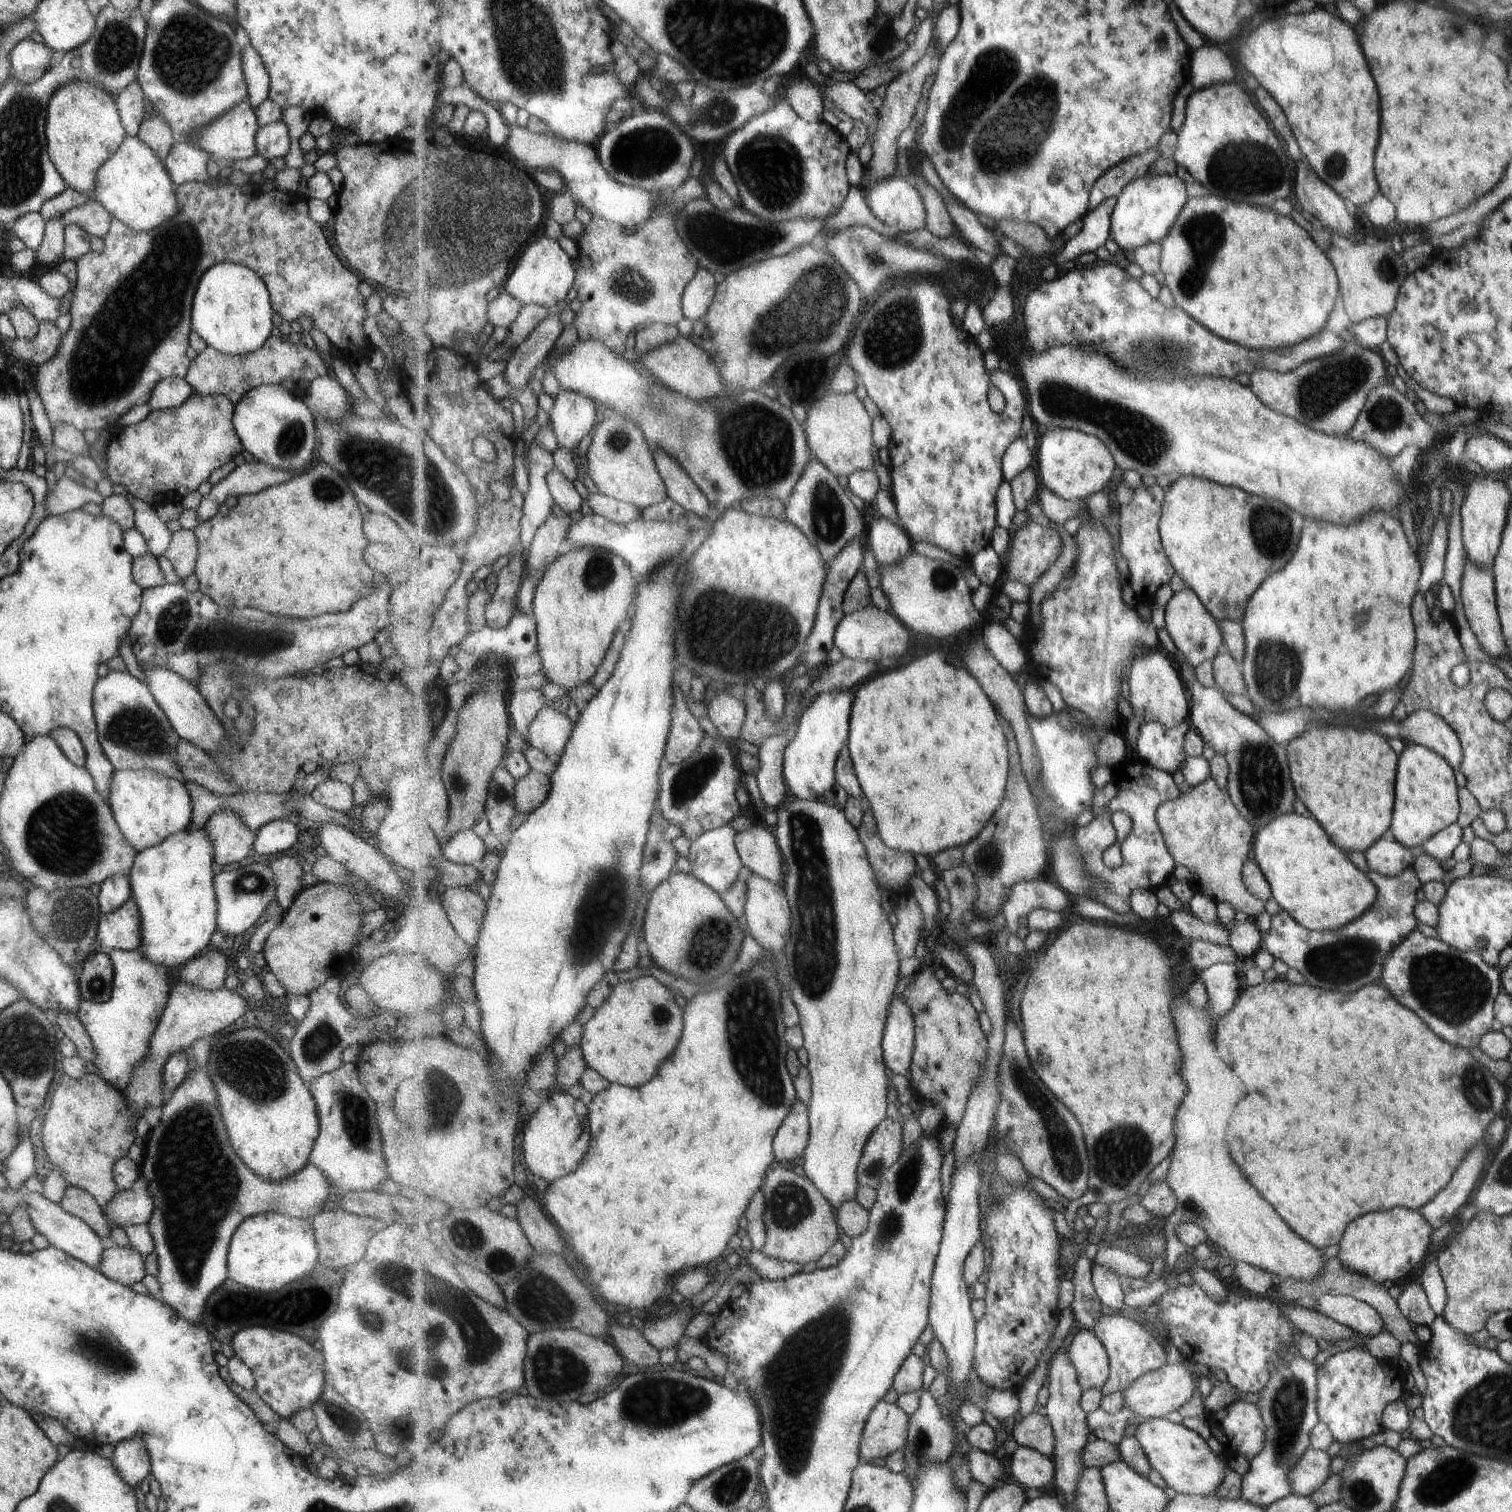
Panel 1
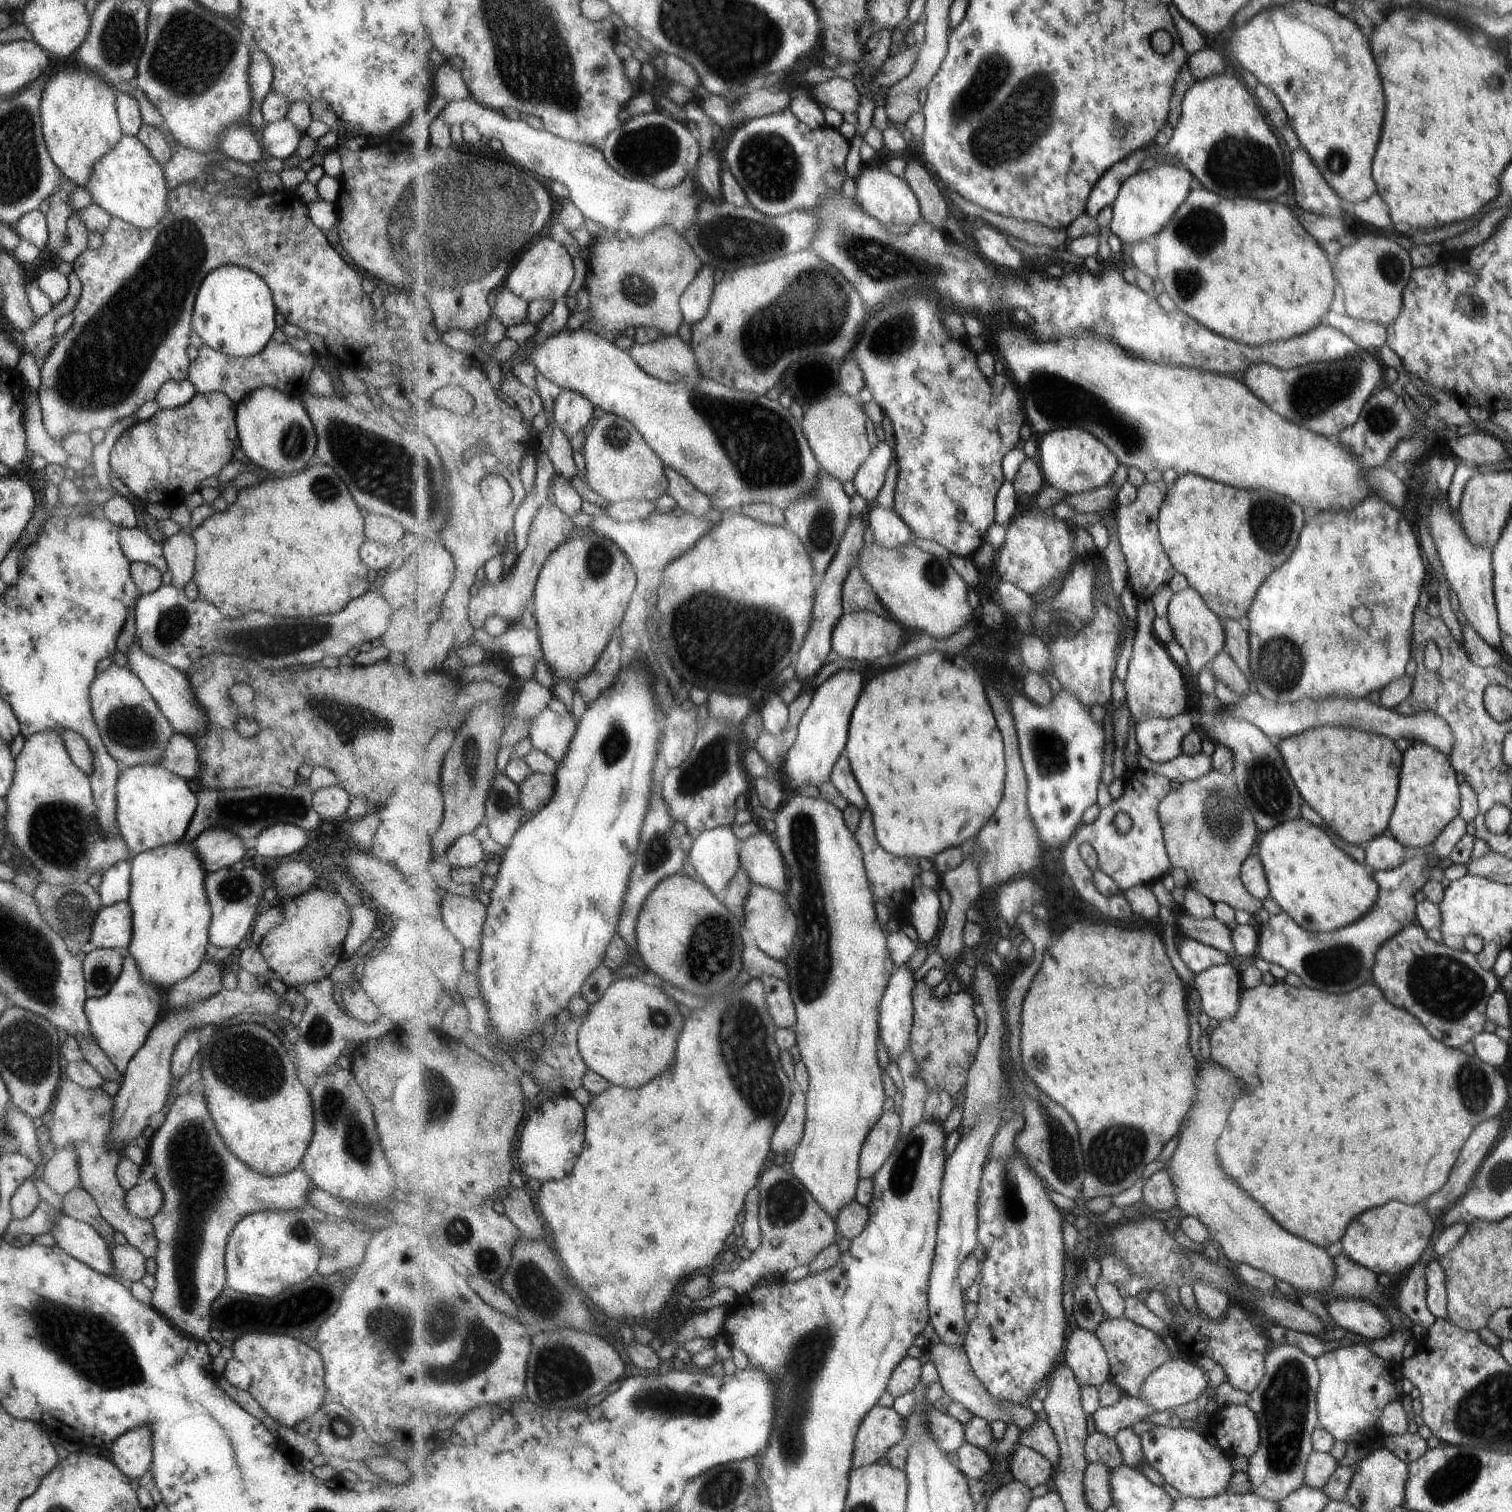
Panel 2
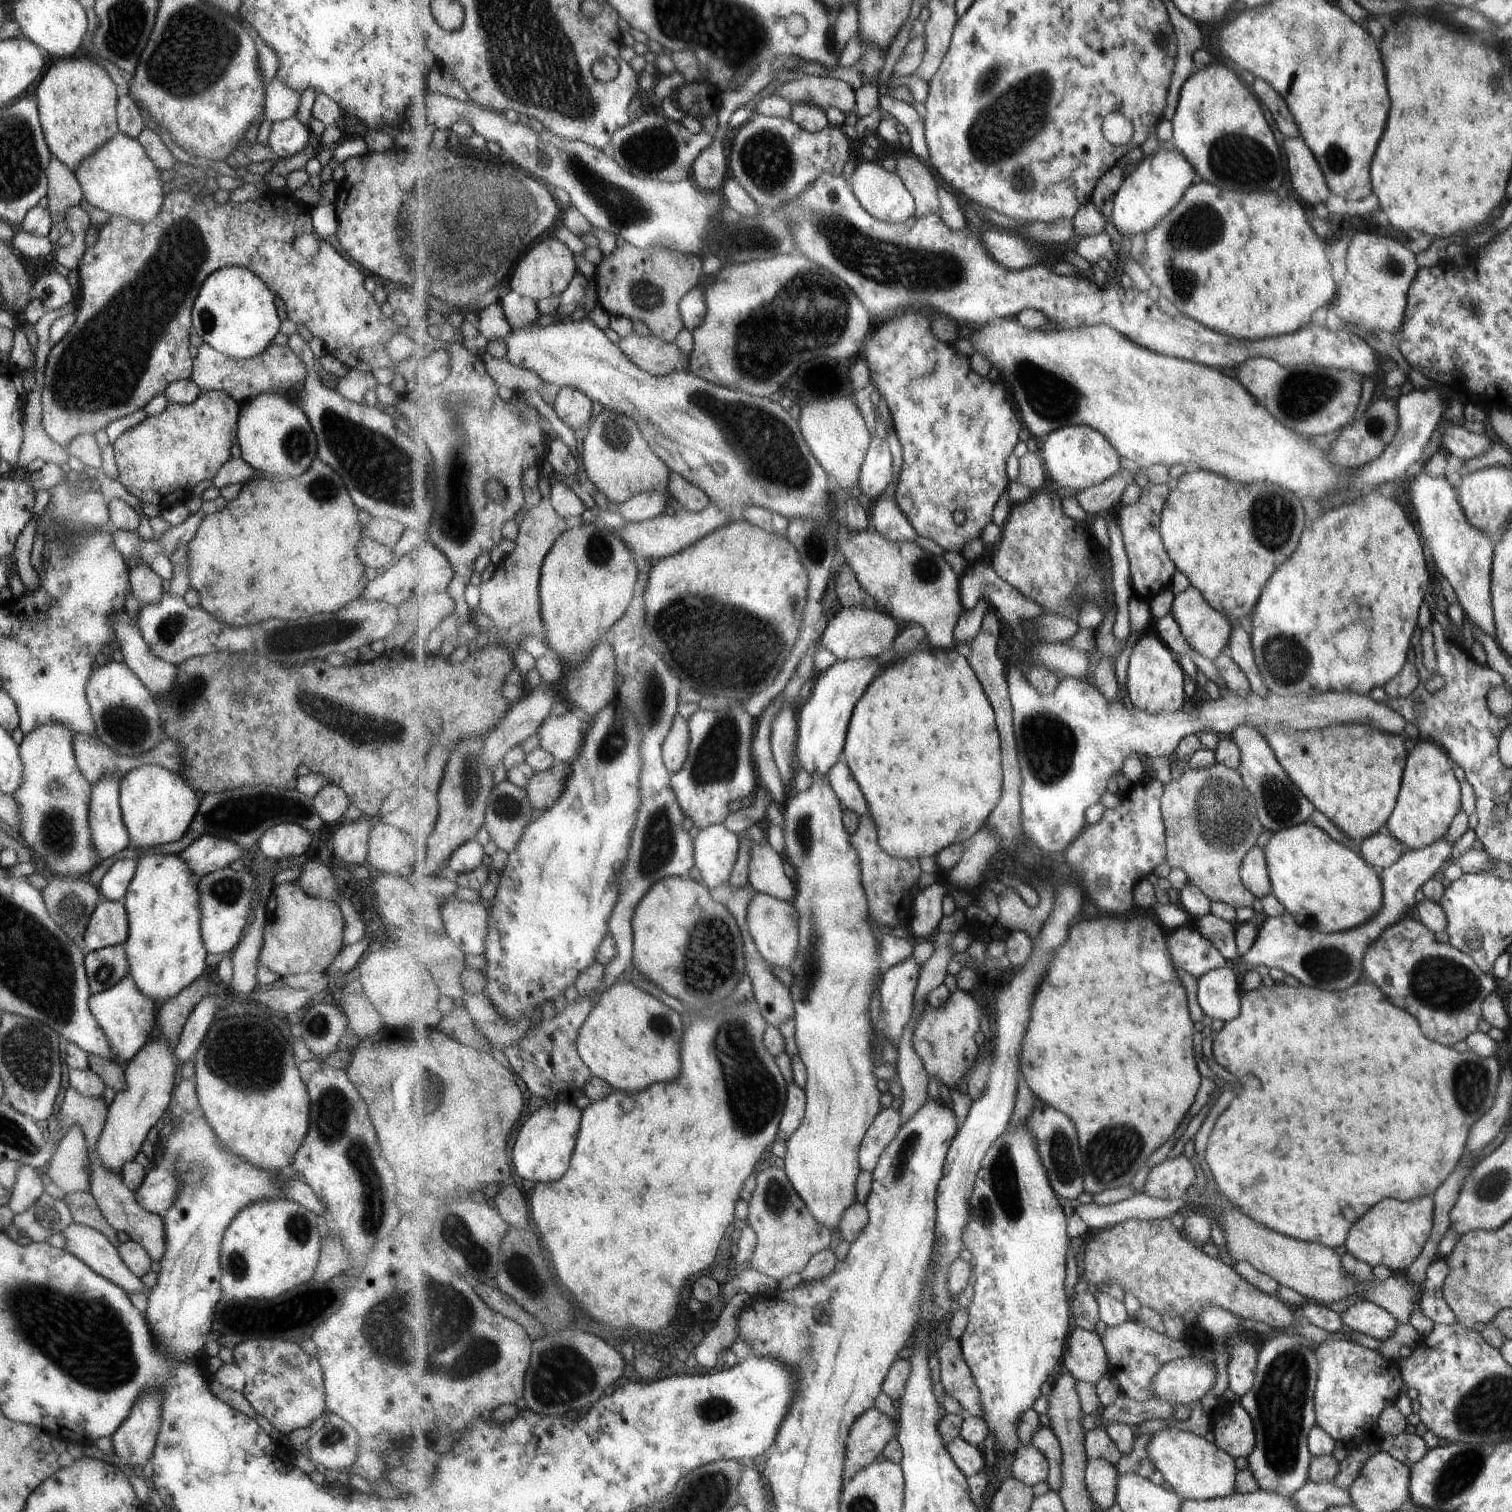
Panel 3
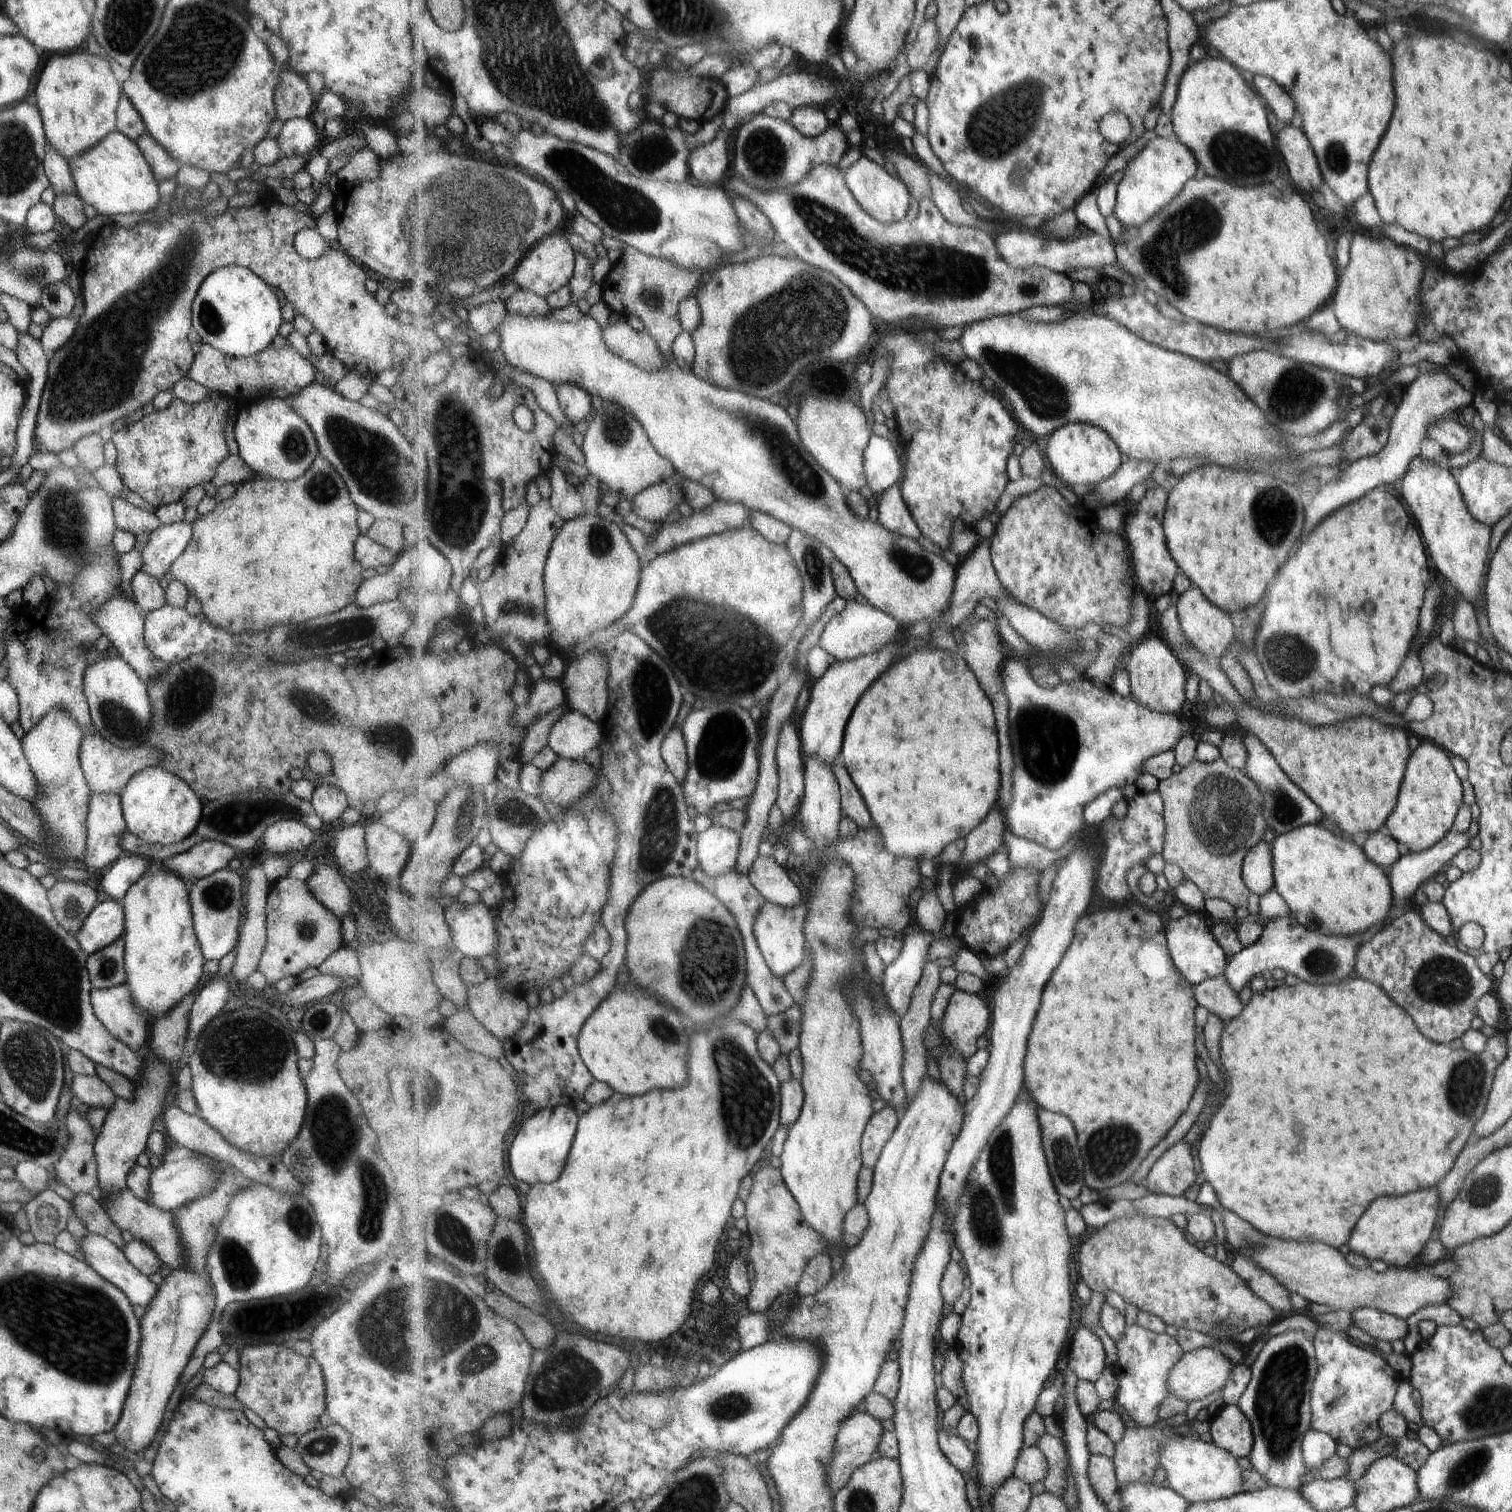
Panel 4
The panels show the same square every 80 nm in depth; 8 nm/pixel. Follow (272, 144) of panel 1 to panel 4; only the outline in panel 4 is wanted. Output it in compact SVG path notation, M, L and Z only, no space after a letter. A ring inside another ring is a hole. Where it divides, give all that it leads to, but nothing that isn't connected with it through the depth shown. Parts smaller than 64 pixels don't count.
M295 117L283 122L275 140L283 157L307 156L319 142L317 134L323 132L308 117Z

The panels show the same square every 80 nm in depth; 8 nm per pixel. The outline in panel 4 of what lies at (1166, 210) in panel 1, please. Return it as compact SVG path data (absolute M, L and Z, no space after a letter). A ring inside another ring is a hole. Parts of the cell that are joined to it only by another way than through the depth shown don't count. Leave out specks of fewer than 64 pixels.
M1156 136L1149 141L1141 151L1130 160L1124 168L1124 176L1118 184L1115 217L1122 228L1131 231L1145 222L1149 222L1153 216L1157 216L1181 190L1185 184L1195 178L1199 172L1199 162L1195 154L1181 142L1181 138L1163 138Z

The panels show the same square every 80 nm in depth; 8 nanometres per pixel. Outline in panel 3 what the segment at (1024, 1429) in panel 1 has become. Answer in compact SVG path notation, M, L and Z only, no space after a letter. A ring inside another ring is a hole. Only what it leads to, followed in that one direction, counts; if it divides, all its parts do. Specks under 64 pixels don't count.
M1043 1426L1033 1436L1031 1445L1041 1450L1041 1453L1048 1459L1050 1472L1047 1484L1051 1491L1058 1492L1064 1485L1064 1451L1060 1439L1057 1438L1051 1427Z

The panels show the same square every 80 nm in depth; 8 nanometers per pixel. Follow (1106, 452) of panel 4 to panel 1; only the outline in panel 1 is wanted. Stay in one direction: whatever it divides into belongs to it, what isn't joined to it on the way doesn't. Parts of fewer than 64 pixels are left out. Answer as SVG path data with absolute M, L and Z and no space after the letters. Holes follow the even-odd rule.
M1050 429L1041 437L1037 473L1041 485L1069 501L1083 501L1105 490L1118 464L1112 451L1098 437L1075 429Z

